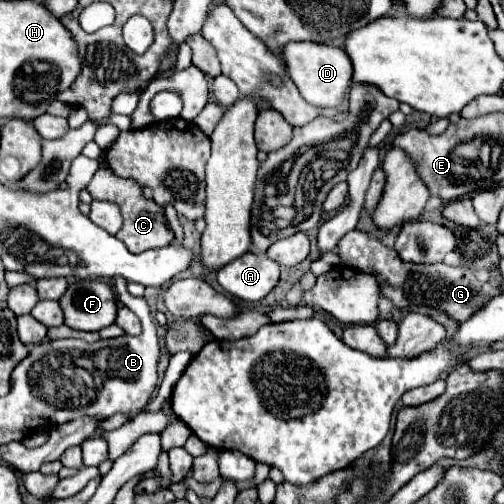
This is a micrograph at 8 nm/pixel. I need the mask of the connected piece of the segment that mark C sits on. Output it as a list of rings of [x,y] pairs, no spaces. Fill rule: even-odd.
[[[99,168],[89,182],[87,190],[94,200],[117,202],[123,214],[123,228],[115,234],[129,250],[149,250],[149,248],[163,248],[169,246],[173,240],[173,230],[167,224],[165,210],[155,204],[153,200],[145,200],[143,192],[133,180],[115,176],[109,168]]]

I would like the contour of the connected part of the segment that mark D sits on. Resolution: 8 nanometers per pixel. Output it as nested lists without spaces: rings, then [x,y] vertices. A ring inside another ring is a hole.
[[[289,42],[283,50],[285,64],[289,66],[289,76],[299,88],[301,96],[319,108],[339,108],[349,94],[353,80],[353,64],[349,56],[335,46],[313,44],[313,42]]]

